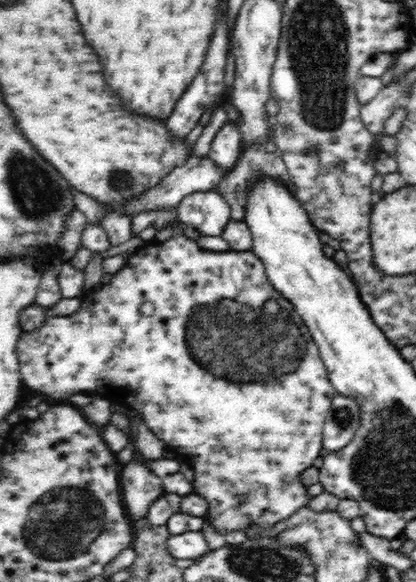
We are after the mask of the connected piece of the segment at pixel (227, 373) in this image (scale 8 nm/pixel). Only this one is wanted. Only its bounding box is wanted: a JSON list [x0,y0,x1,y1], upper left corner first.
[16,234,337,535]

